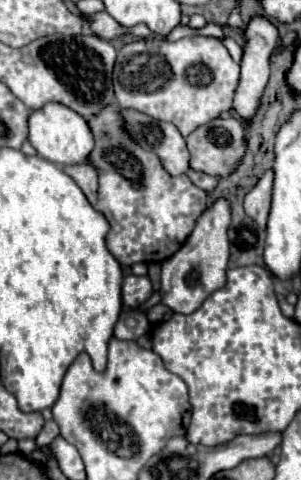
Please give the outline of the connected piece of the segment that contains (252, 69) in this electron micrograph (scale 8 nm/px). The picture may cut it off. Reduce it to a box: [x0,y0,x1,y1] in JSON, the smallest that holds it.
[234,16,280,120]

